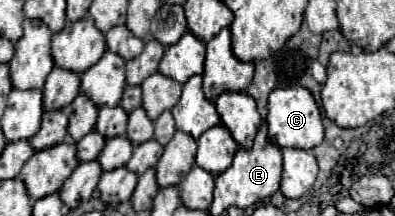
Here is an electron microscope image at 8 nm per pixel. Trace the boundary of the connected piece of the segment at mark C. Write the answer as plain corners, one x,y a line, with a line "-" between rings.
288,87
288,89
274,89
268,99
268,115
266,115
266,125
268,125
268,139
278,145
280,149
284,147
294,147
294,149
314,149
316,145
322,143
324,139
324,127
320,119
320,109
308,93
308,89
300,87

